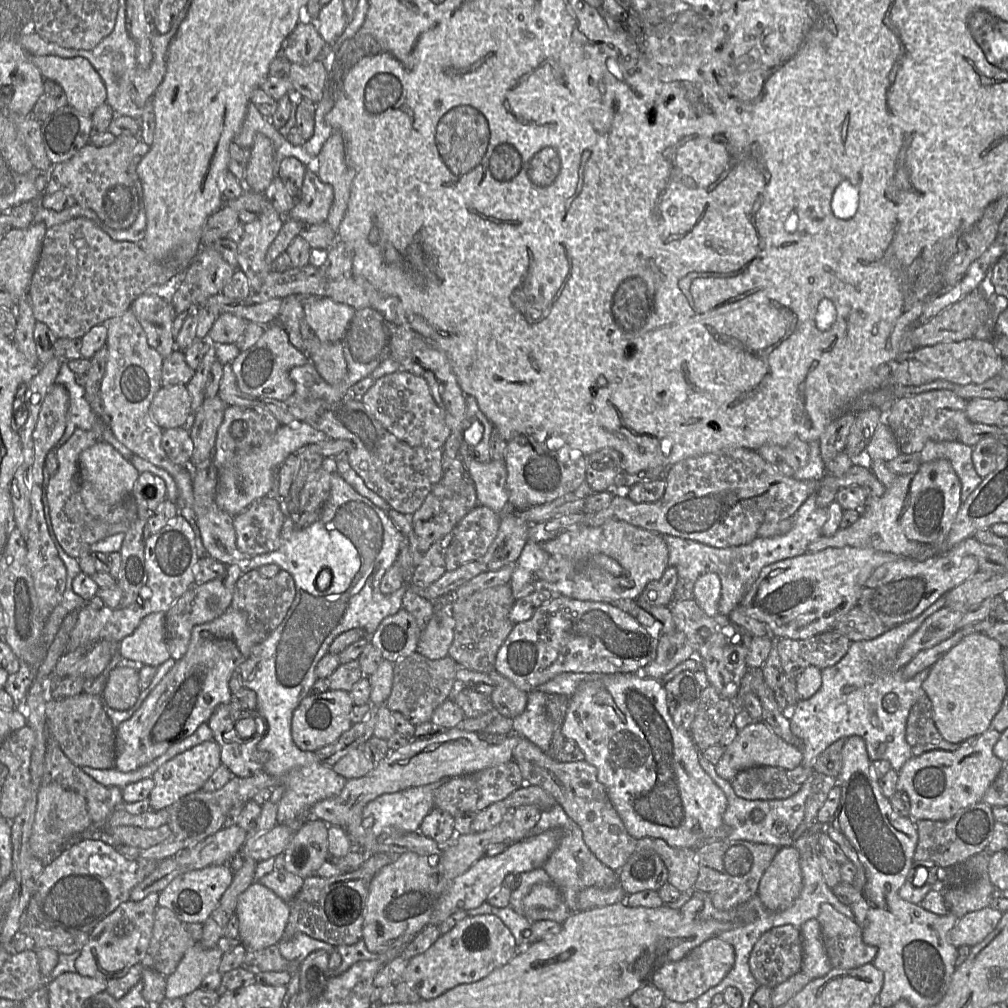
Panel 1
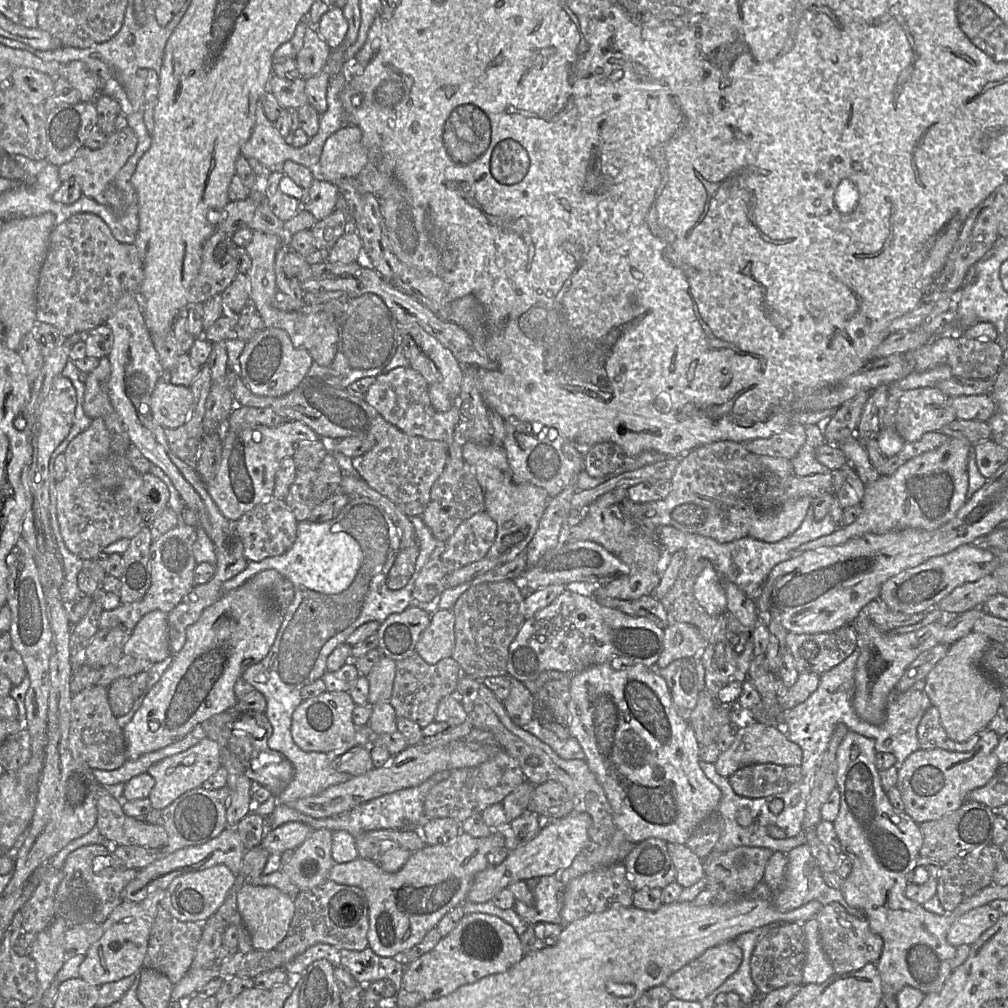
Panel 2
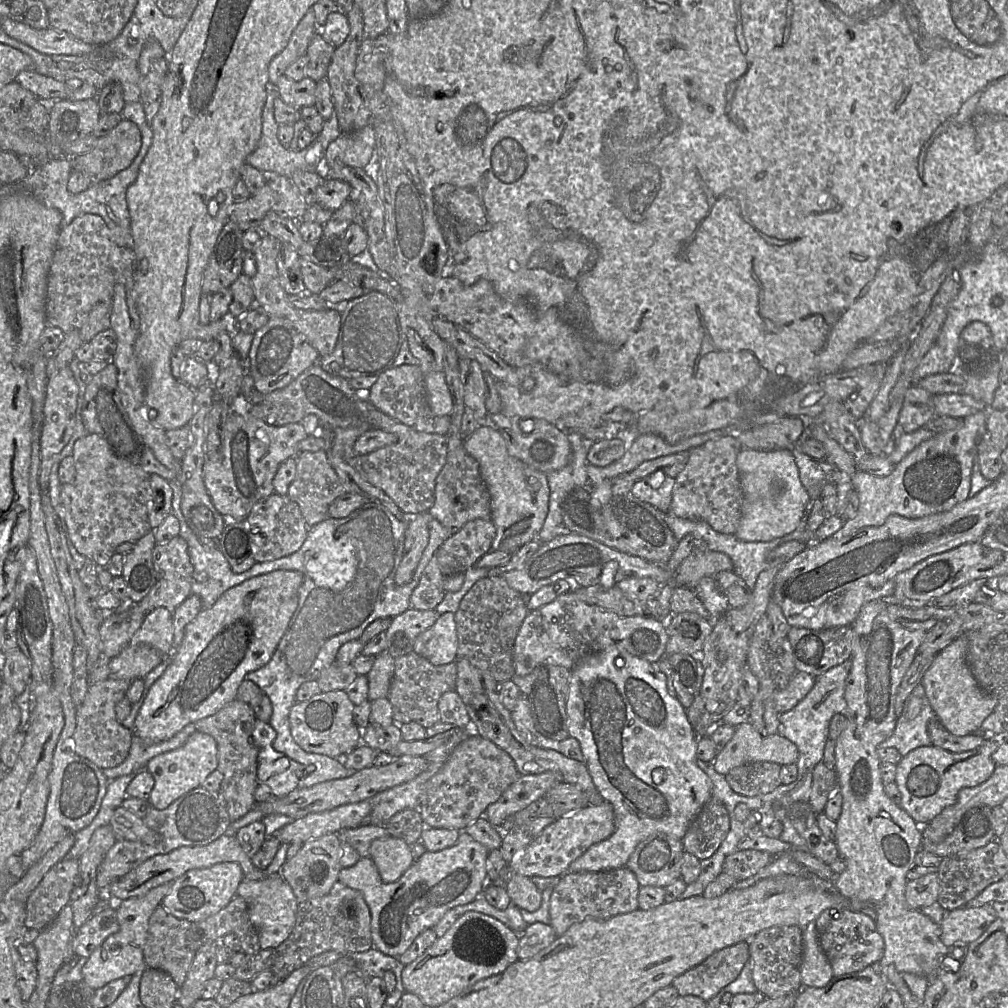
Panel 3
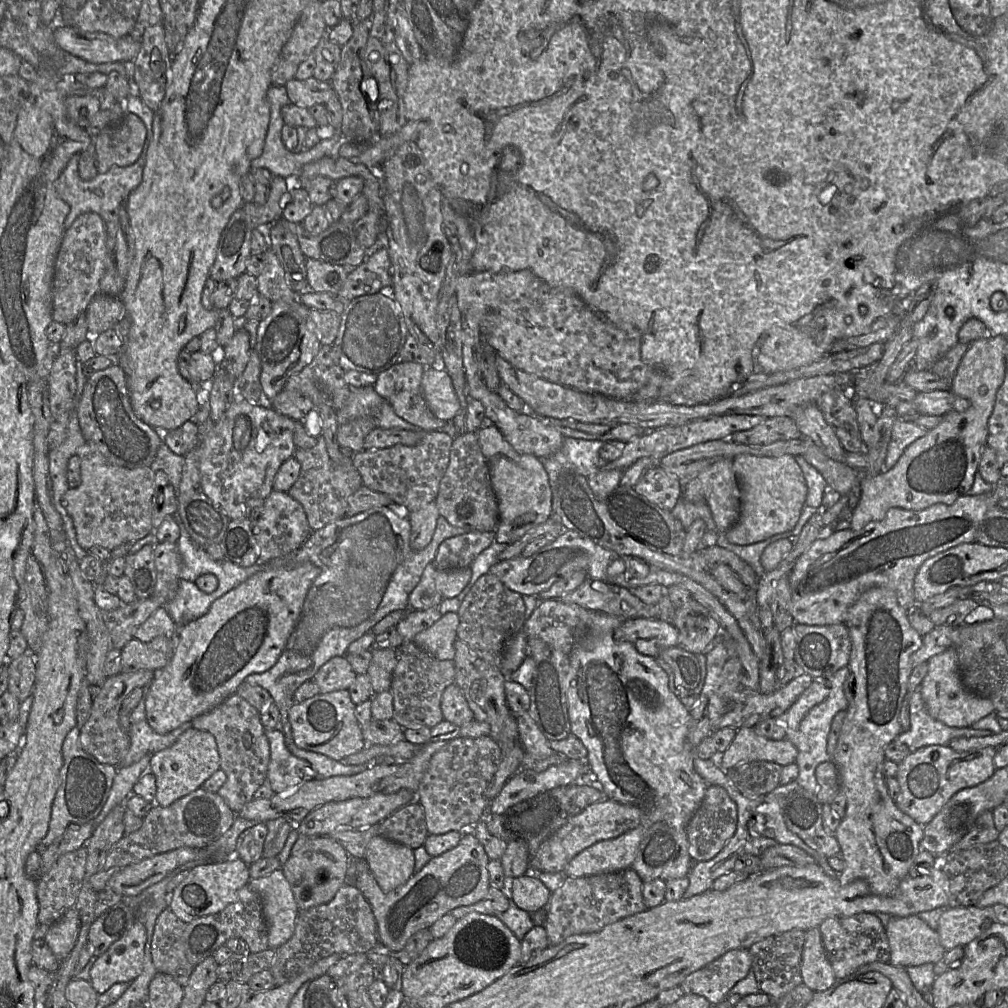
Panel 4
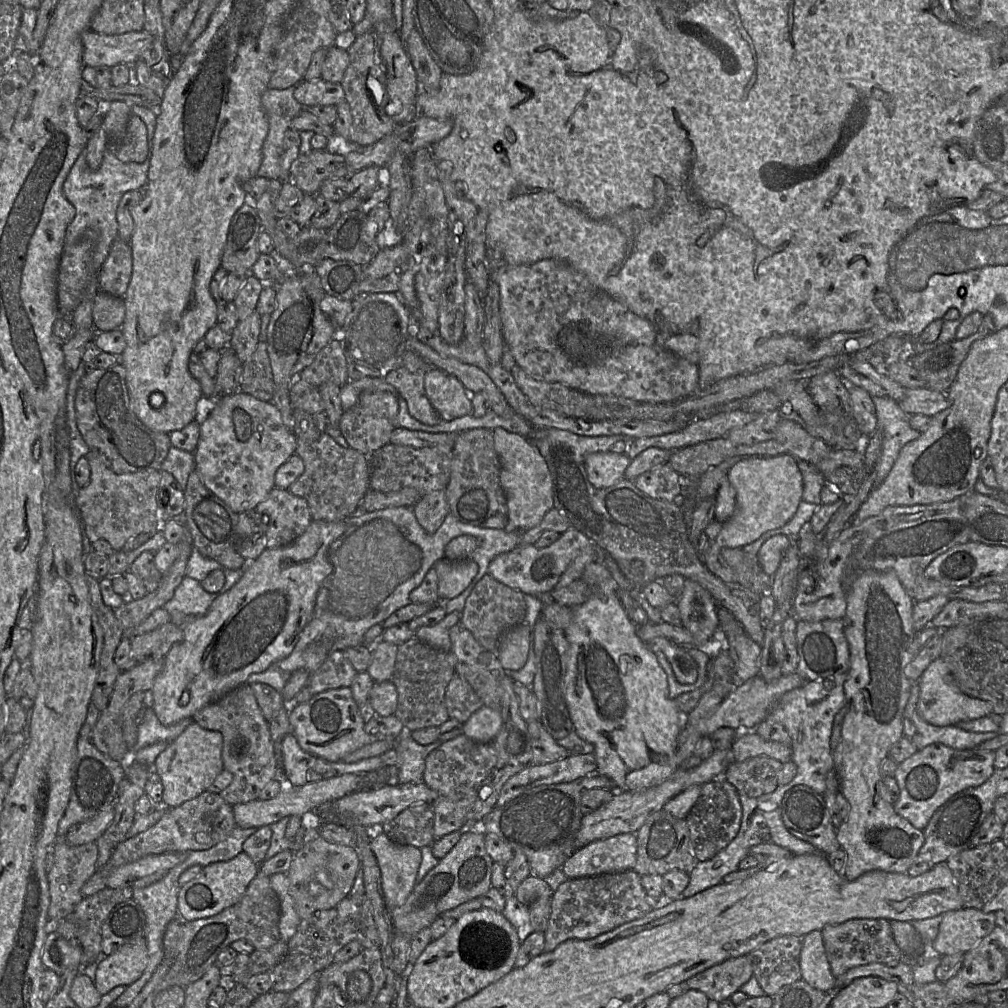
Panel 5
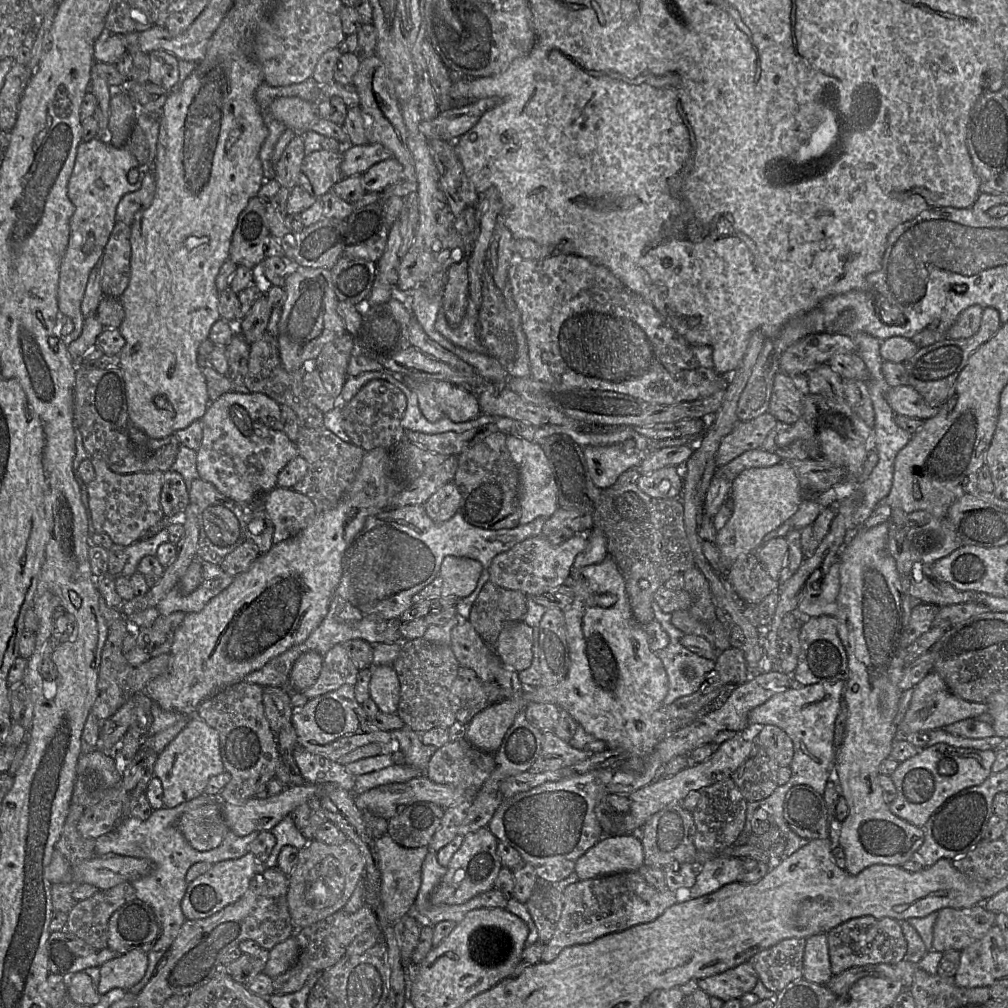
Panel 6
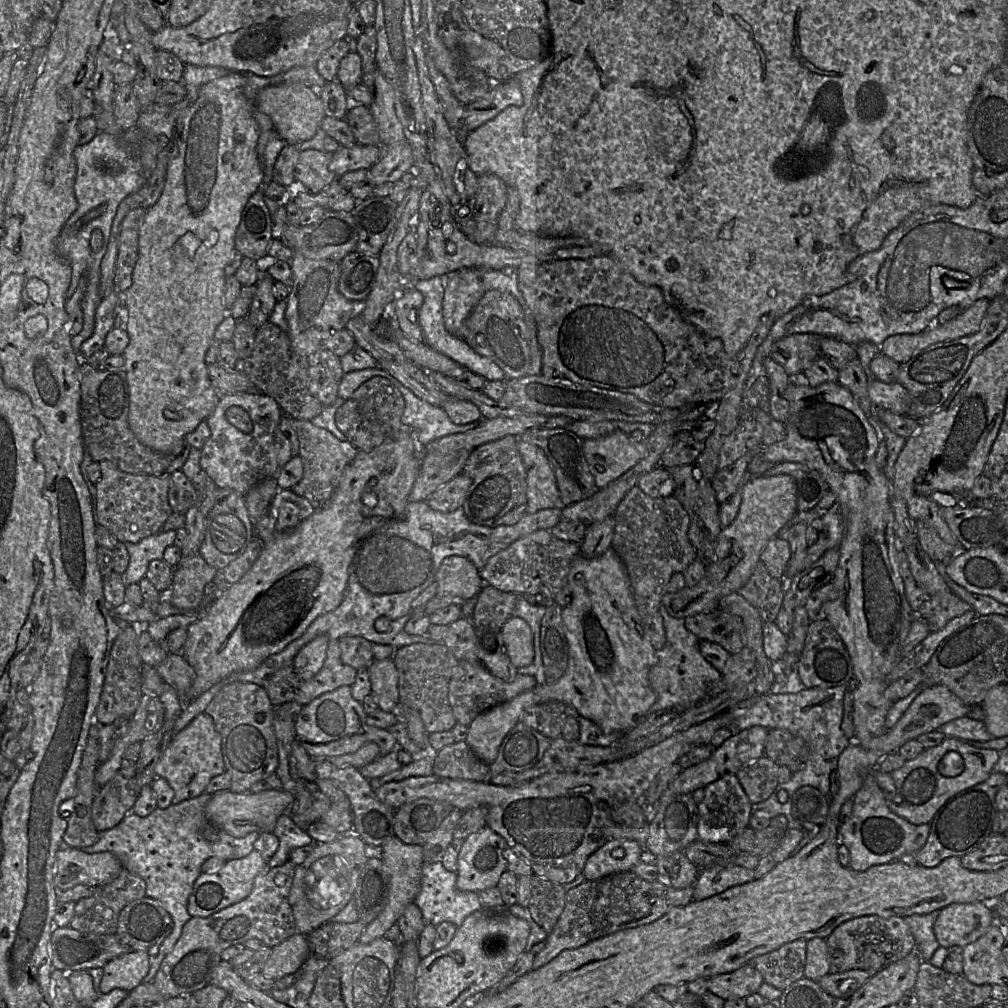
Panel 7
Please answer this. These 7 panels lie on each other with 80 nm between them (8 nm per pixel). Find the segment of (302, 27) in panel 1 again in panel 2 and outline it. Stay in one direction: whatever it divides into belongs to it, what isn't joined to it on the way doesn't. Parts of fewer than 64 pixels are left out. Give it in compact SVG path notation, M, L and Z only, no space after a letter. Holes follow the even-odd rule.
M314 26L306 30L303 47L295 57L302 78L319 74L326 66L332 49Z

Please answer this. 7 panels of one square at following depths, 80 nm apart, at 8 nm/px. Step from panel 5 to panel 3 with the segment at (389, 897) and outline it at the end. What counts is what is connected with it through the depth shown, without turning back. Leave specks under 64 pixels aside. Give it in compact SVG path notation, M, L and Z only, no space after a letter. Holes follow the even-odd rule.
M393 837L374 840L369 857L385 883L397 881L414 862L411 846Z

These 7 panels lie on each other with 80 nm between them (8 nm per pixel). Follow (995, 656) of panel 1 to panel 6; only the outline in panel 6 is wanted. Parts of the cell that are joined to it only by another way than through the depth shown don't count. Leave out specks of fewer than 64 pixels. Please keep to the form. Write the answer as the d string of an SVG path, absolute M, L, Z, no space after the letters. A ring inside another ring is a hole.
M932 670L914 687L909 708L897 727L897 738L905 738L910 733L943 729L958 721L976 718L987 710L986 703L966 701L953 694L941 676Z

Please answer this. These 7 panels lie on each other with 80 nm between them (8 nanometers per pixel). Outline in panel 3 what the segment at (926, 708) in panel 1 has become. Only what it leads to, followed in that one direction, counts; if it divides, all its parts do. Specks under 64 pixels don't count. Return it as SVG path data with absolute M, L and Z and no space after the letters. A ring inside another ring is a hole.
M937 716L928 724L928 734L931 745L944 750L960 753L979 747L985 740L985 736L972 733L966 736L956 736L945 729Z

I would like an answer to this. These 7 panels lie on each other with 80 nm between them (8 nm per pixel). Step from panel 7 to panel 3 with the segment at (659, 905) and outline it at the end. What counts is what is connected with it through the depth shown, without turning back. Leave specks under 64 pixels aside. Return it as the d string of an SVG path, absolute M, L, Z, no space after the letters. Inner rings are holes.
M627 867L600 872L564 873L559 883L554 887L550 897L550 926L559 937L573 924L580 923L586 919L606 920L619 914L637 910L639 908L638 894L640 887L635 874Z

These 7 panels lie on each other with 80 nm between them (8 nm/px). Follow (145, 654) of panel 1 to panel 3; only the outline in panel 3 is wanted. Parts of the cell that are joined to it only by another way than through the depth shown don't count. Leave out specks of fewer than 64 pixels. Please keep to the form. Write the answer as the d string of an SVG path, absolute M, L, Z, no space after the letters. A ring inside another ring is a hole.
M158 607L146 614L140 628L131 637L129 645L148 644L165 657L173 653L173 611Z

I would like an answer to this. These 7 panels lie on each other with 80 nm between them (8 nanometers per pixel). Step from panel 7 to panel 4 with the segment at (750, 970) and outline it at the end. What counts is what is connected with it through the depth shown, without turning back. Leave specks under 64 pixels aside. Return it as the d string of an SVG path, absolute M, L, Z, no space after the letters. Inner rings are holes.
M733 949L689 974L680 987L685 994L704 996L711 1005L718 1005L727 998L732 987L747 976L751 968L749 949Z

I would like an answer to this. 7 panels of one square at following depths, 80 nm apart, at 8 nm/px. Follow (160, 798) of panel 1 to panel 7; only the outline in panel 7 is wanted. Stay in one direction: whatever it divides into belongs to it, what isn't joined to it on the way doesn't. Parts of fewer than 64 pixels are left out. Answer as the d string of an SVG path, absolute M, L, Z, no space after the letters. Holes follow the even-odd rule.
M205 712L198 714L185 728L173 735L154 768L155 776L165 779L174 791L172 804L178 804L205 793L209 781L225 771L221 735L212 717Z

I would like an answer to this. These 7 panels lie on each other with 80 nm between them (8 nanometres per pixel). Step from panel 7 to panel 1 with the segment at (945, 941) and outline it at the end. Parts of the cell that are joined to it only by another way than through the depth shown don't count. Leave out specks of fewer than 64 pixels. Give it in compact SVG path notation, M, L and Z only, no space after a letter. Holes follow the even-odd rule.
M991 906L969 912L959 918L948 932L948 941L955 947L972 947L980 943L997 926L1003 912Z

